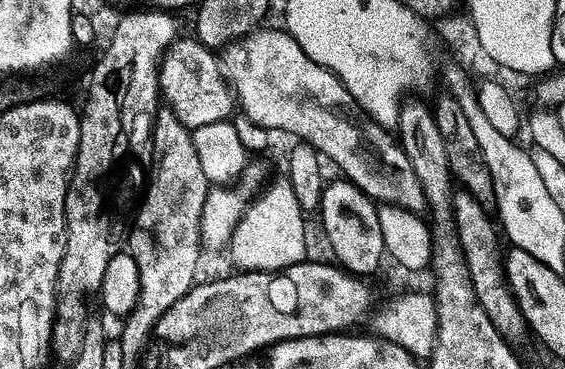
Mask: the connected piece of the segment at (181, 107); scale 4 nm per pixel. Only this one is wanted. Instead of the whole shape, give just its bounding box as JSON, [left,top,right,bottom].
[160,38,238,130]

